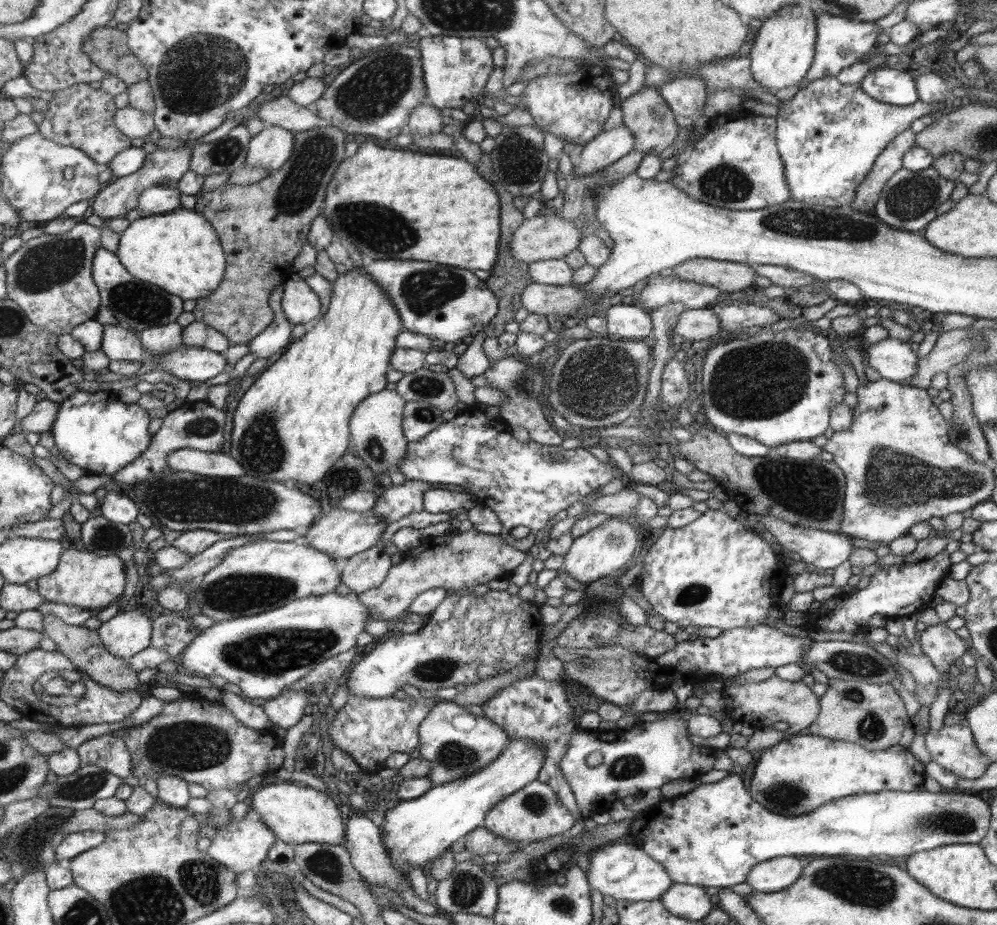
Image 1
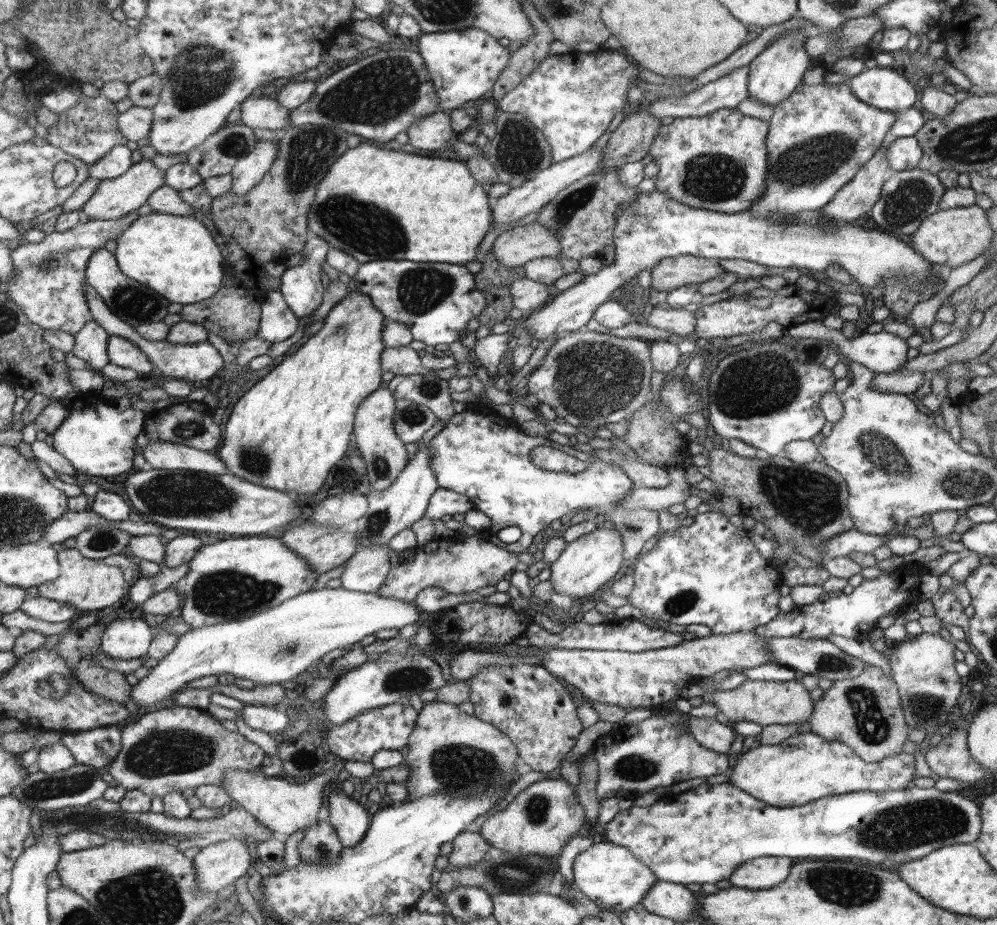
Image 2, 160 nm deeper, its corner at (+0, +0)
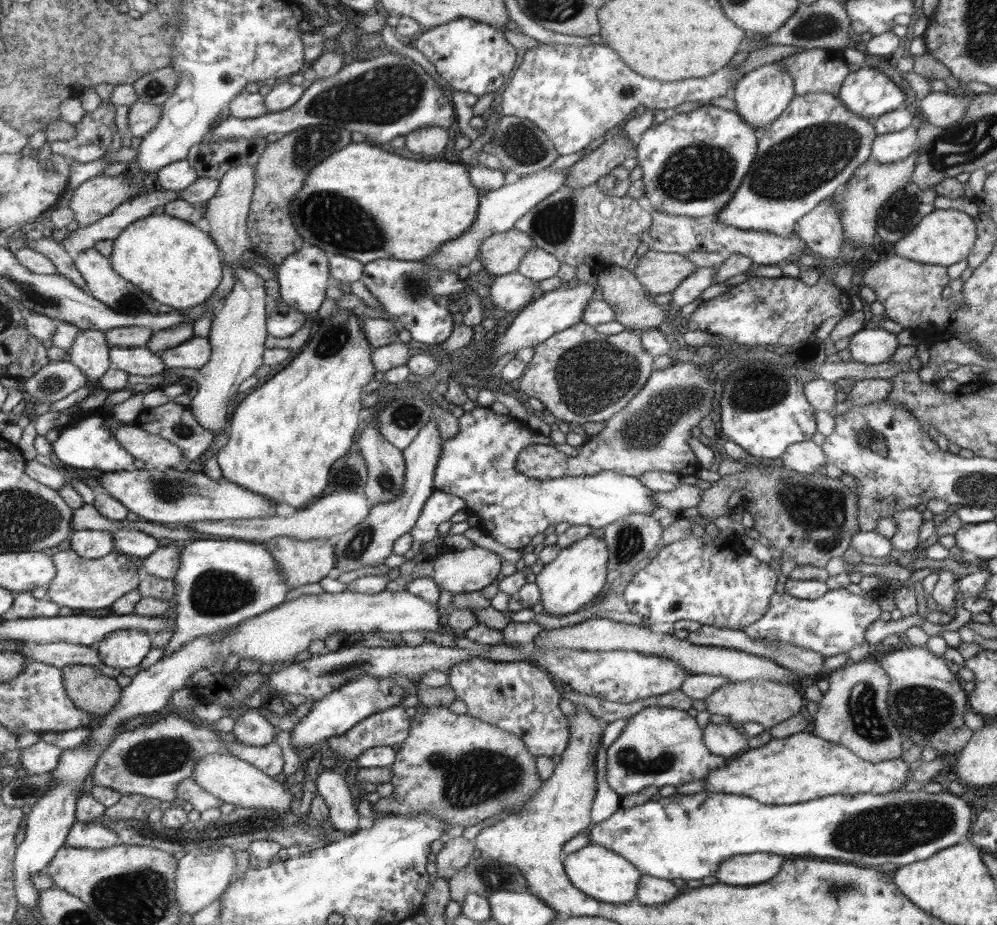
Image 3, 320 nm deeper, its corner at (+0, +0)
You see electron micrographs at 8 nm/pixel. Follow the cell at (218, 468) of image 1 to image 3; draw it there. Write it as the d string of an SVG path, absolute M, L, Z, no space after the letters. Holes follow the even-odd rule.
M124 423L123 425L118 425L113 430L113 435L116 436L116 441L118 441L132 457L135 457L137 460L142 460L149 468L160 469L174 467L185 469L190 464L186 464L186 459L184 459L182 451L180 451L176 445L161 438L161 436L158 436L157 434L142 430L142 428L136 424L127 425Z

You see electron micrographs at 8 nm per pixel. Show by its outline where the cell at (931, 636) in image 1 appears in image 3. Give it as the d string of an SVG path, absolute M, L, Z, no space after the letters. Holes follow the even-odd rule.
M913 646L895 650L878 662L891 678L887 696L887 709L891 719L895 721L896 728L902 733L902 738L910 738L916 746L932 746L940 756L960 752L965 744L972 738L970 730L964 722L964 715L968 710L967 692L960 685L956 674L948 669L948 661L944 657L936 657L925 646Z

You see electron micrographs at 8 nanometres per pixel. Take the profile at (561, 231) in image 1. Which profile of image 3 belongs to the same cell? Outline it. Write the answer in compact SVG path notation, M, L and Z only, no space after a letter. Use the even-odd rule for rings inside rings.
M510 229L489 236L481 242L478 259L483 268L497 277L519 270L522 257L535 241L526 232Z

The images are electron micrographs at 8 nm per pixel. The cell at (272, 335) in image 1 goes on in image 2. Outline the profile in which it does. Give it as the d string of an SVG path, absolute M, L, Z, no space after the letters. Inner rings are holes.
M279 290L268 292L261 312L259 334L266 342L280 343L296 334L299 318L290 310Z

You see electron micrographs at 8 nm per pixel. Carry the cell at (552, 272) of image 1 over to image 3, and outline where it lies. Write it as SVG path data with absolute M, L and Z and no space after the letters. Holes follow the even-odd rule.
M532 247L522 257L518 271L538 282L556 277L560 267L561 262L553 254L544 249Z

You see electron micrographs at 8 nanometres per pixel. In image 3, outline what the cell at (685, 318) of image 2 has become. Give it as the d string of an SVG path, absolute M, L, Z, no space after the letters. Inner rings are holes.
M609 264L605 270L597 274L596 287L602 293L604 302L610 304L614 310L615 322L620 322L629 331L644 331L648 329L666 330L668 308L661 308L655 302L650 302L646 297L647 291L634 276L634 273L626 268Z

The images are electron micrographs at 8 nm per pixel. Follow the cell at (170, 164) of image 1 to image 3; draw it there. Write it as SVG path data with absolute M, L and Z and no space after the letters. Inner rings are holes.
M124 175L95 176L73 190L69 207L79 227L90 226L110 215L127 198L144 194L144 186L130 183Z

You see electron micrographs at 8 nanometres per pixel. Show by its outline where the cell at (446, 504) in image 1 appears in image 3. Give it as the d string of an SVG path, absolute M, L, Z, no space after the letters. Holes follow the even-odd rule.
M435 490L426 500L424 508L416 524L412 527L409 534L413 540L420 542L430 542L433 538L438 537L438 526L442 522L450 520L458 510L466 510L466 501L441 490Z

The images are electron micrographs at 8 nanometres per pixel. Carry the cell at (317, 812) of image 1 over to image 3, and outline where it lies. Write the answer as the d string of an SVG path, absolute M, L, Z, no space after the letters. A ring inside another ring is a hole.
M230 753L206 755L195 764L191 777L196 784L202 786L202 789L218 797L223 803L234 804L240 808L266 808L278 814L286 814L291 810L291 804L295 799L288 785L276 782L274 777L268 776L263 770Z

